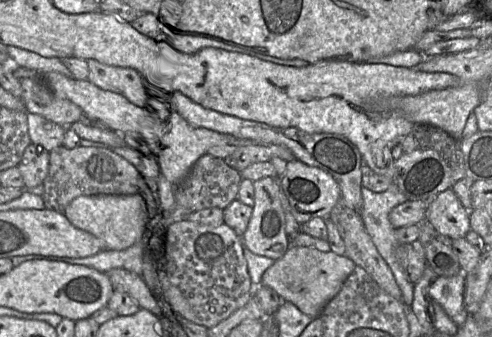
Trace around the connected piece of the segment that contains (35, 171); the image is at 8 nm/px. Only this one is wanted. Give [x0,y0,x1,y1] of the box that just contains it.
[18,143,49,189]

